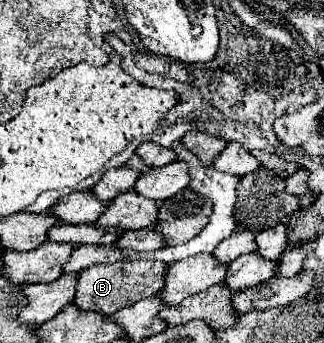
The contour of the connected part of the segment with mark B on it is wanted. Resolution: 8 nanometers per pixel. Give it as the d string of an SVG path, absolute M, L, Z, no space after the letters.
M100 264L78 274L74 304L82 310L96 310L104 316L110 316L124 306L130 306L142 298L154 296L160 288L164 288L164 276L156 276L154 272L152 274L124 274L124 268L118 264Z

